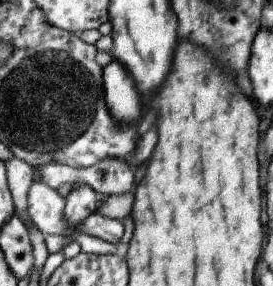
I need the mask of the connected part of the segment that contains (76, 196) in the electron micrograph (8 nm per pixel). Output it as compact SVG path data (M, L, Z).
M77 181L72 184L72 189L65 198L64 218L75 228L81 224L99 206L97 193L85 183Z

